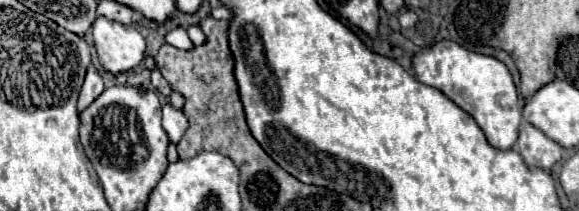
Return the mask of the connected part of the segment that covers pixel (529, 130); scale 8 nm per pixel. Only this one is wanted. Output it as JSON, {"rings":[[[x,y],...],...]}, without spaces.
{"rings":[[[523,124],[519,130],[519,138],[515,148],[523,156],[527,166],[549,170],[563,158],[563,148],[547,138],[539,128],[533,124]]]}

